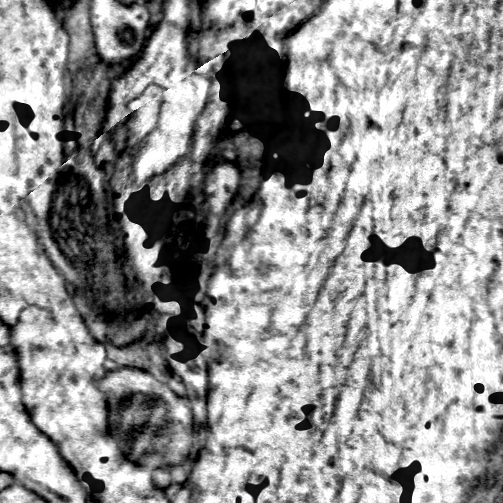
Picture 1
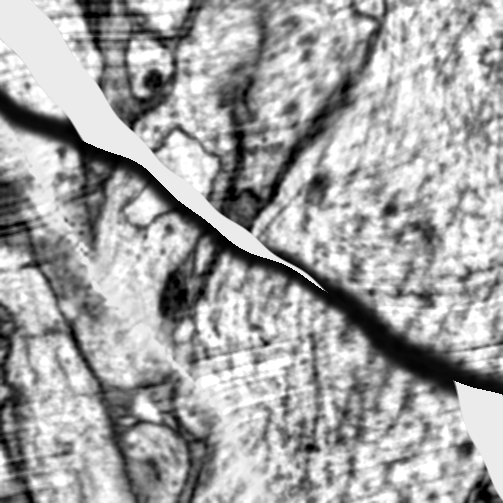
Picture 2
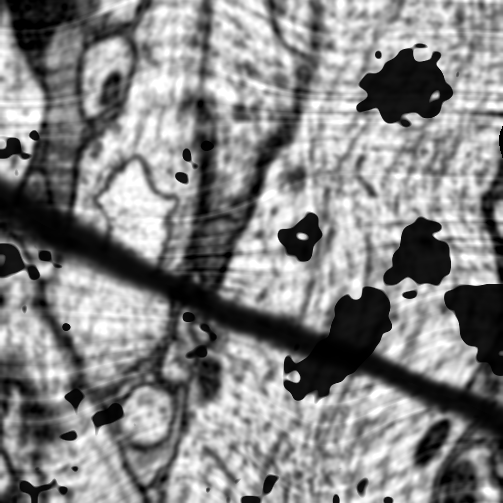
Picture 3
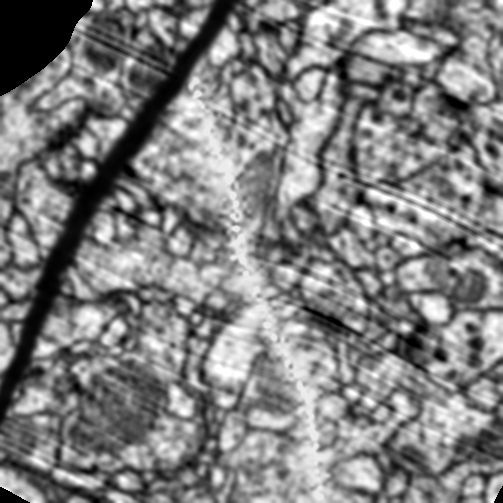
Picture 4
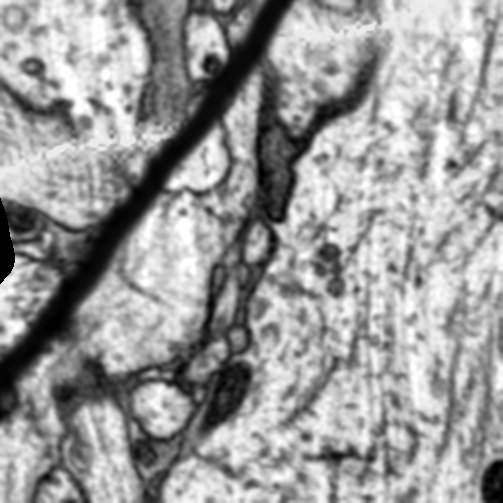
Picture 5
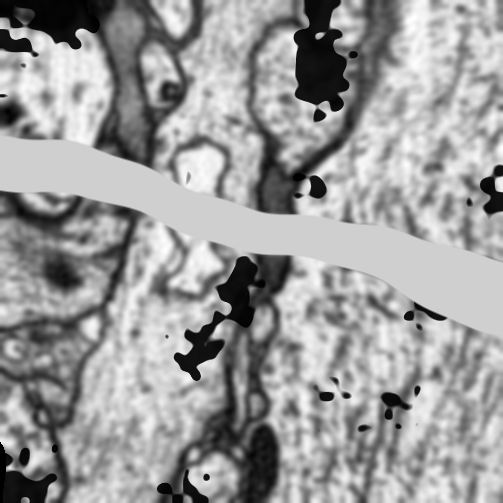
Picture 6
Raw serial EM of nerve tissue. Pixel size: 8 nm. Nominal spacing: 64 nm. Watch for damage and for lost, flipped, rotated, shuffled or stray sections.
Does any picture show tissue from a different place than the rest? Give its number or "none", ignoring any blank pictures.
4

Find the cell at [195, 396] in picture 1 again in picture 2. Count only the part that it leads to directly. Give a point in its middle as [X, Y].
[194, 402]

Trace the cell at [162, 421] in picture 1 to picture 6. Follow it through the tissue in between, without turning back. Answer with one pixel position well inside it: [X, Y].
[212, 484]

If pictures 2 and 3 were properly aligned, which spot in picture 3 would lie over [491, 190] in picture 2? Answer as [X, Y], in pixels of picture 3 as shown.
[430, 166]

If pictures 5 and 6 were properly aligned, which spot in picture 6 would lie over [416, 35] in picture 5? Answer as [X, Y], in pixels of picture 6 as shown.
[398, 72]

